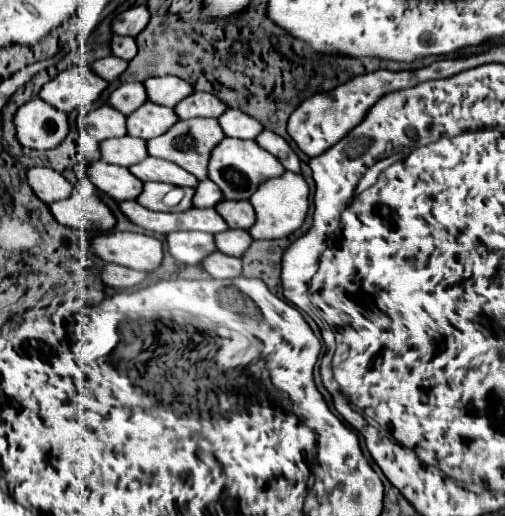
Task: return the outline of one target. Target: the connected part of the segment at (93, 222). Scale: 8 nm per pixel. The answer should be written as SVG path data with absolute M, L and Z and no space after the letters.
M72 191L68 199L54 201L48 207L60 225L74 227L80 231L92 231L92 233L110 231L116 223L110 209L96 195L80 199L80 195Z

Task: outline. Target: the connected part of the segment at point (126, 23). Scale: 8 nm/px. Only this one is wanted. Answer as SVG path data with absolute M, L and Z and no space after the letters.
M136 5L136 7L120 13L116 17L116 21L110 25L110 29L116 35L136 37L136 33L140 33L140 29L144 29L146 23L148 23L148 9L144 5Z

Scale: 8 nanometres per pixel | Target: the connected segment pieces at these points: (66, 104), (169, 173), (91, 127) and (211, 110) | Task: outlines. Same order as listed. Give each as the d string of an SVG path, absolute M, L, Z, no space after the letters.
M72 67L58 73L52 81L48 81L38 97L58 111L70 113L80 105L92 105L98 95L106 89L108 83L96 77L90 67Z
M146 157L144 161L128 167L128 171L138 177L142 183L146 181L160 181L170 183L178 187L196 187L198 181L188 171L180 169L178 165L172 165L170 161L160 161L156 157Z
M102 105L80 117L80 129L96 141L104 141L112 137L124 137L124 121L126 117L120 115L116 109L112 109L110 105Z
M192 93L188 97L184 97L184 101L180 101L174 107L174 113L178 115L178 119L192 119L192 117L220 117L228 107L212 93Z

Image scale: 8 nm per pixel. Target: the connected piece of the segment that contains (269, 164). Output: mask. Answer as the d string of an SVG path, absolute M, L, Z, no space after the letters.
M224 137L210 153L208 179L212 179L220 187L220 191L224 193L224 199L236 199L236 201L248 199L262 181L280 177L282 173L284 173L284 167L280 165L280 161L276 161L268 151L260 149L260 145L256 145L254 141Z

